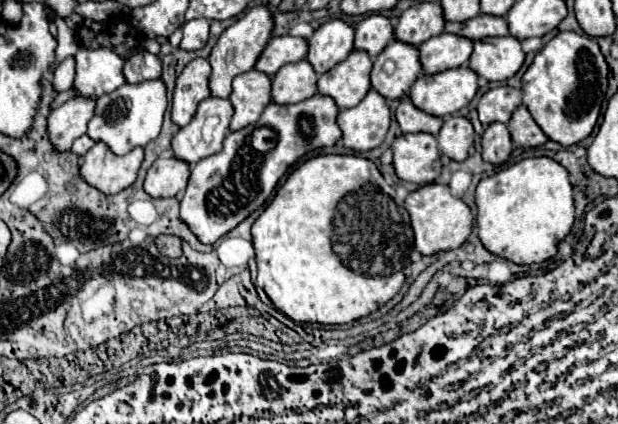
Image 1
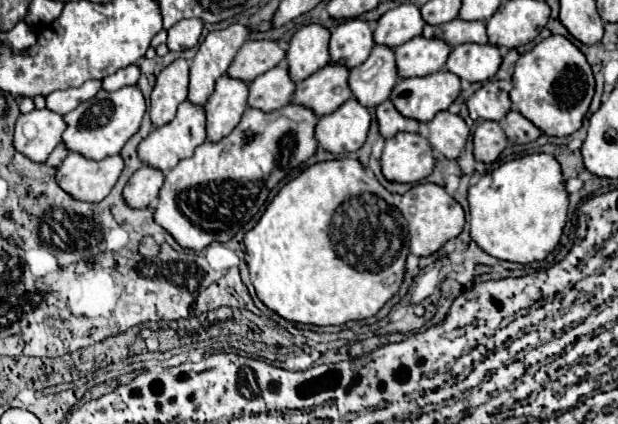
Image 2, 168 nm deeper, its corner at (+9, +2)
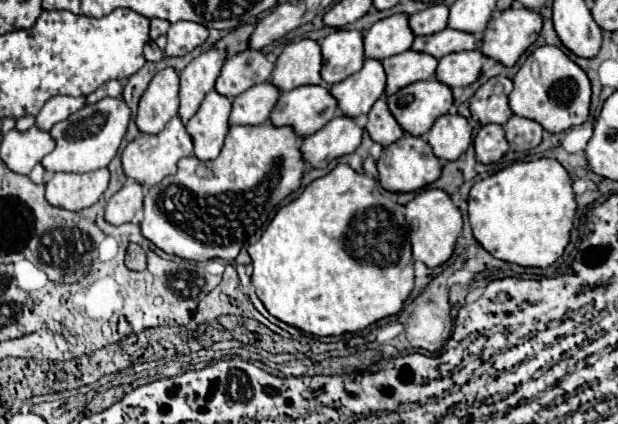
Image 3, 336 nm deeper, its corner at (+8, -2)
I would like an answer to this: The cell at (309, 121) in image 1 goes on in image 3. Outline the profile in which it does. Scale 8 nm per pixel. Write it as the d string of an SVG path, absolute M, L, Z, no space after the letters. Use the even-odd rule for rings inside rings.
M269 121L255 127L231 127L225 145L215 161L199 161L195 157L183 157L179 171L165 177L157 185L145 191L141 235L155 247L169 255L179 255L189 261L209 259L235 259L243 245L255 237L271 219L275 207L301 185L305 163L299 151L301 139L291 127L273 127Z

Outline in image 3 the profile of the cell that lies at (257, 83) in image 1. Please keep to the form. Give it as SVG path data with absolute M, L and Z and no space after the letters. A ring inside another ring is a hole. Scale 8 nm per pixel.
M211 91L211 93L203 99L199 111L187 121L185 129L187 129L187 133L189 133L191 139L193 139L193 155L195 155L197 159L201 159L201 161L211 161L211 159L215 159L215 157L219 155L219 151L221 151L221 147L223 147L223 141L225 141L225 135L227 135L227 131L229 131L229 123L227 123L229 113L231 113L231 101L229 101L225 95L219 95L217 91Z

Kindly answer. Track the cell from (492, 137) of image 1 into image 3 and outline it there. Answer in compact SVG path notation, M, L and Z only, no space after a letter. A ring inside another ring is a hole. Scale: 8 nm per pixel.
M483 125L475 135L475 157L479 163L495 163L509 149L501 125Z

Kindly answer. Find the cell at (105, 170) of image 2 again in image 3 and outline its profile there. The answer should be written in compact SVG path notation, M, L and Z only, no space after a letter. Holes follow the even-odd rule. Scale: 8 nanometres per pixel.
M109 169L89 173L55 173L45 183L45 199L53 207L81 211L99 201L109 183Z

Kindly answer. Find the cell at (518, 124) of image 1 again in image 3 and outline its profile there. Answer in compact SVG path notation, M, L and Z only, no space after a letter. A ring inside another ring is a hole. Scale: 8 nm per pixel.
M513 115L505 125L503 125L505 133L507 133L507 141L515 151L527 151L533 149L541 143L541 135L543 135L543 127L537 121L525 119L525 117L517 117Z

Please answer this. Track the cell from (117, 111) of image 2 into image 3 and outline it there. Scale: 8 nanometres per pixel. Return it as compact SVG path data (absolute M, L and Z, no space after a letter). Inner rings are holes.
M105 97L95 105L85 105L77 113L73 113L69 119L57 123L49 135L55 141L55 149L41 159L41 165L45 171L51 173L87 173L101 167L107 167L109 161L115 157L119 143L127 131L131 111L127 111L127 105L121 97Z

